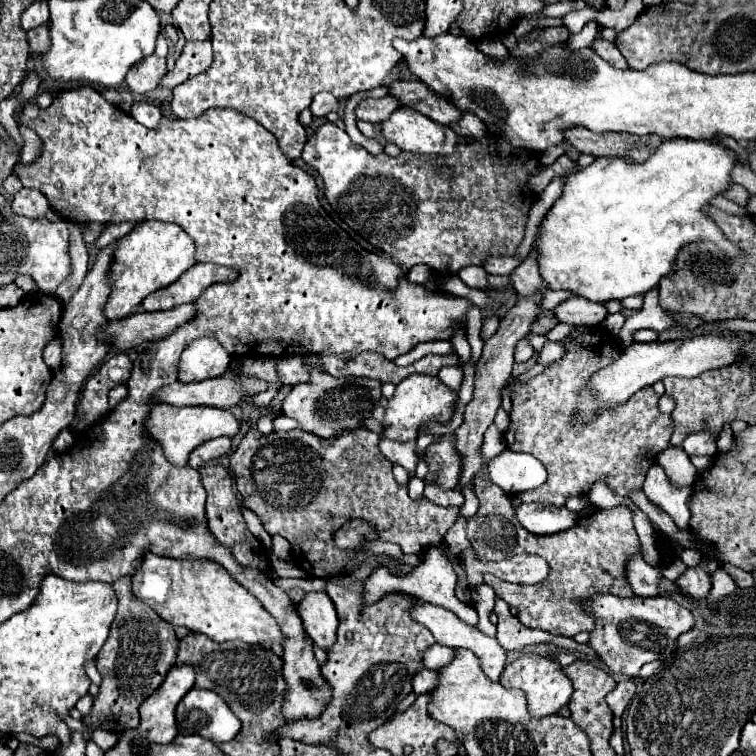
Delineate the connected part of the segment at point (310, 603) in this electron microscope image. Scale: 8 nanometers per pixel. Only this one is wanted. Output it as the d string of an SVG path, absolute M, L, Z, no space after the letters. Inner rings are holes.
M308 592L304 600L298 604L298 610L304 628L308 634L312 634L316 646L328 652L336 642L338 628L338 616L332 600L326 596L326 592Z

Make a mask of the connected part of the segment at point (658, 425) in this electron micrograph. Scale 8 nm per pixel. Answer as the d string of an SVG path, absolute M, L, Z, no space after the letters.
M576 328L576 332L564 338L562 344L566 346L566 356L522 384L518 396L512 400L510 426L504 434L508 448L532 454L548 470L548 480L542 488L514 496L512 504L522 500L564 506L566 498L588 494L596 480L604 480L616 494L628 496L642 486L658 452L668 448L670 416L658 410L658 396L652 388L636 392L618 408L602 410L590 424L570 424L574 400L582 384L594 370L612 364L620 354L620 346L618 340L602 328Z

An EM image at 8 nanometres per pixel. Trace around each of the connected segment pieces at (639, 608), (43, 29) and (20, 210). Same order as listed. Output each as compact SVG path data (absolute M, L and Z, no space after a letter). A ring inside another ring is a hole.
M598 594L588 600L588 606L596 618L596 630L590 632L588 644L614 674L624 674L628 678L634 678L646 662L658 660L662 652L676 650L678 636L694 628L694 614L666 596L618 598L612 594Z
M38 26L38 28L30 30L28 40L30 40L30 52L34 52L34 54L46 52L46 44L50 44L48 26Z
M22 188L12 196L12 208L16 214L22 214L26 218L42 218L50 210L50 204L42 192Z

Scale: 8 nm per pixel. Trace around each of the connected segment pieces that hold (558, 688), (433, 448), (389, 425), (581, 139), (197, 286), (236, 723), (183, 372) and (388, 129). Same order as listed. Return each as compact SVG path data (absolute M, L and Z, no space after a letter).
M522 654L518 660L510 662L504 668L500 682L526 692L528 708L530 708L532 716L556 714L564 704L568 704L568 700L572 696L572 682L562 672L562 666L552 656L542 656L542 654Z
M444 434L440 440L426 448L424 460L430 466L426 480L438 480L442 488L454 488L462 474L462 456L456 450L456 436Z
M410 374L396 386L394 398L388 402L386 418L384 418L384 436L398 442L412 442L418 438L424 422L440 422L448 424L452 420L452 408L456 402L456 390L450 390L440 382L438 376L426 374Z
M574 126L564 130L566 142L570 142L582 154L594 156L630 156L632 160L646 160L650 152L662 142L662 138L636 136L626 132L590 132L584 126Z
M198 262L194 264L194 268L186 270L174 284L160 288L158 292L150 294L142 306L144 310L170 310L174 306L180 304L188 304L188 302L196 302L200 298L200 294L218 282L234 282L238 278L238 270L234 268L226 268L226 266L218 266L218 264L210 264L210 262Z
M192 688L176 708L180 734L200 734L212 742L230 742L240 732L240 720L212 690Z
M198 338L188 344L180 356L178 380L200 382L224 374L230 366L230 354L214 338Z
M398 108L386 122L380 124L382 136L414 154L448 156L458 146L458 134L414 108Z

